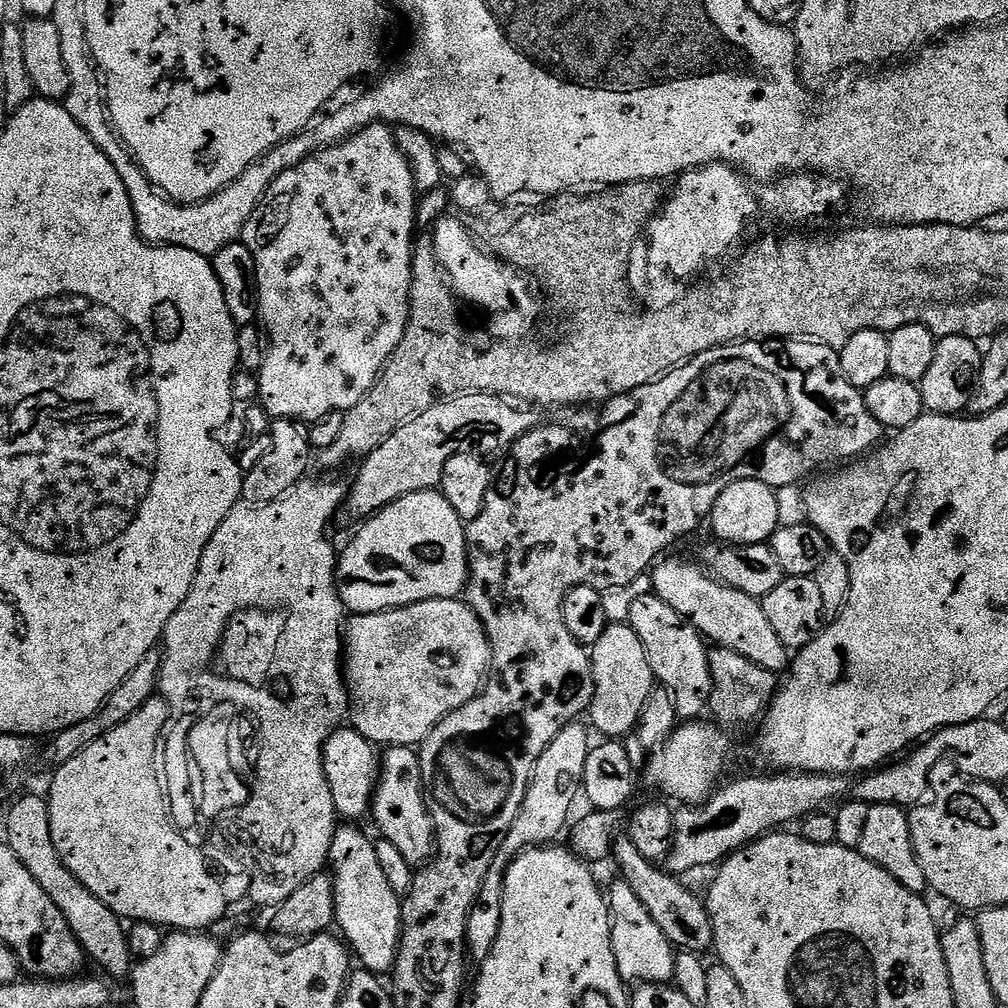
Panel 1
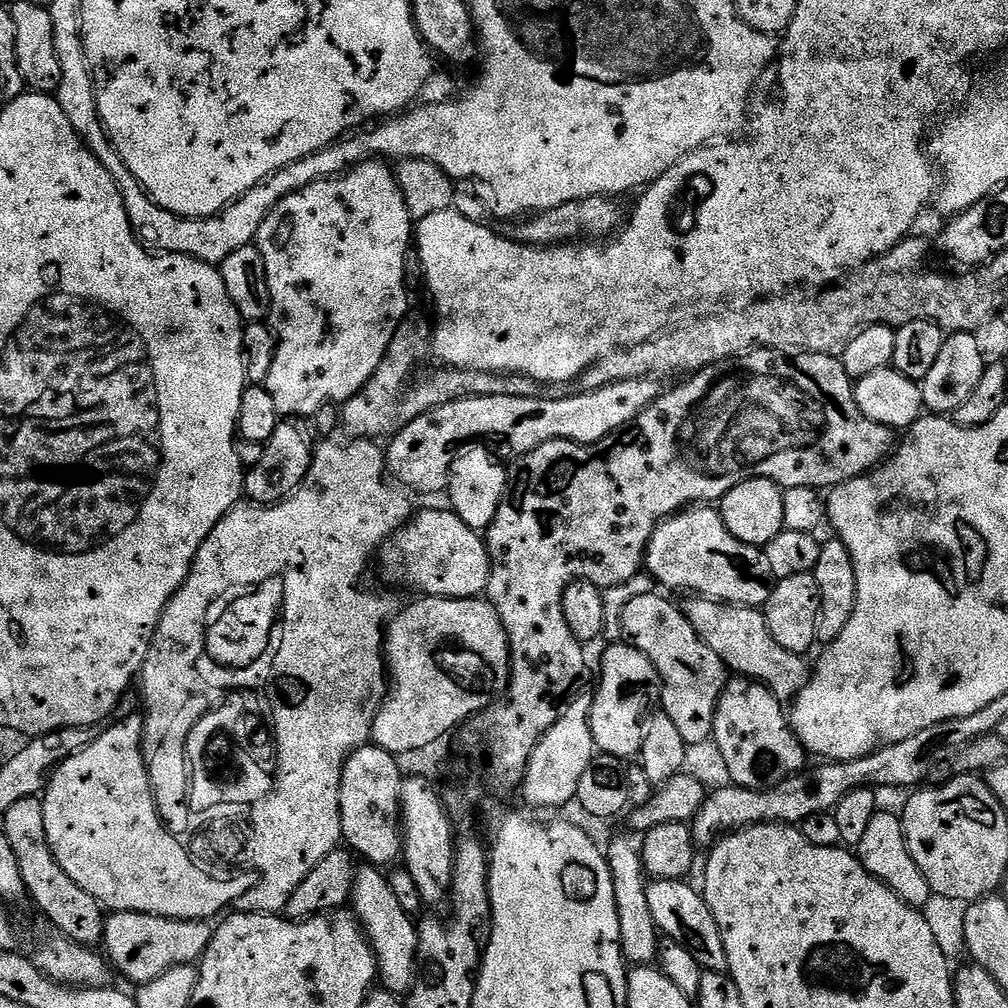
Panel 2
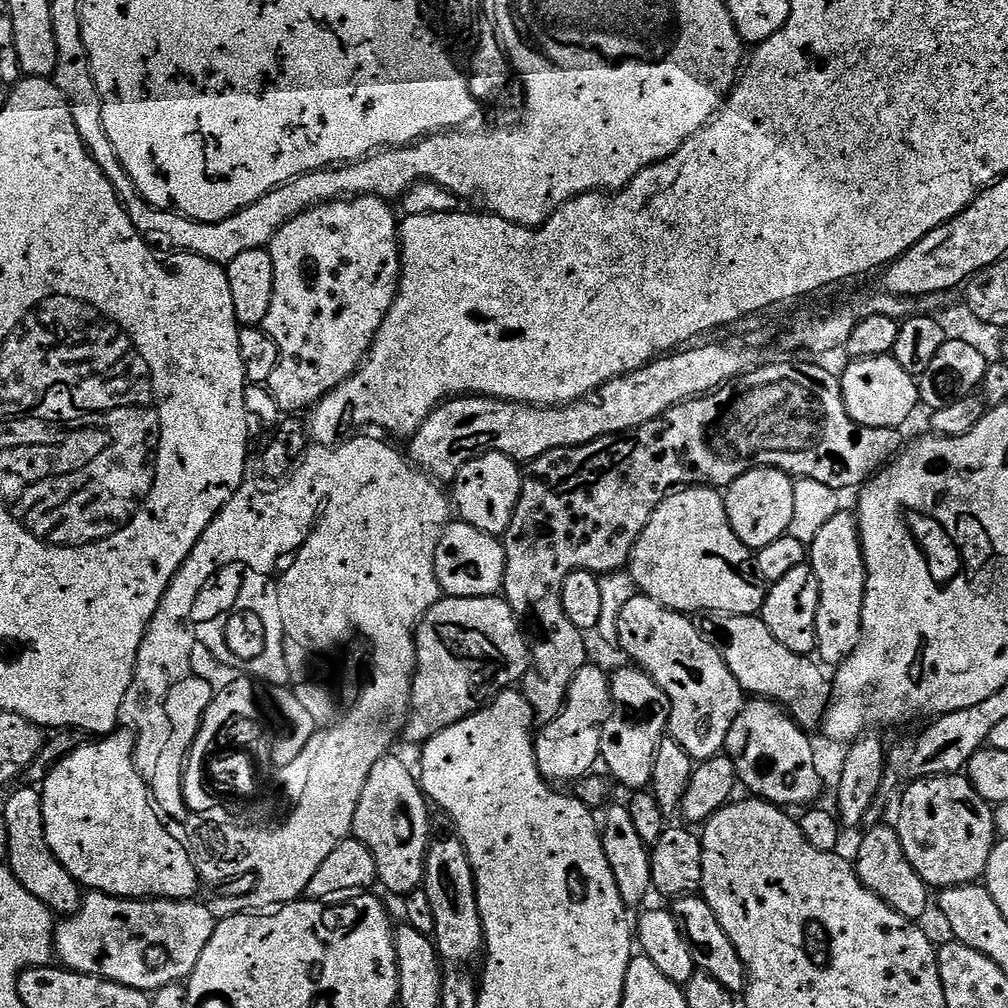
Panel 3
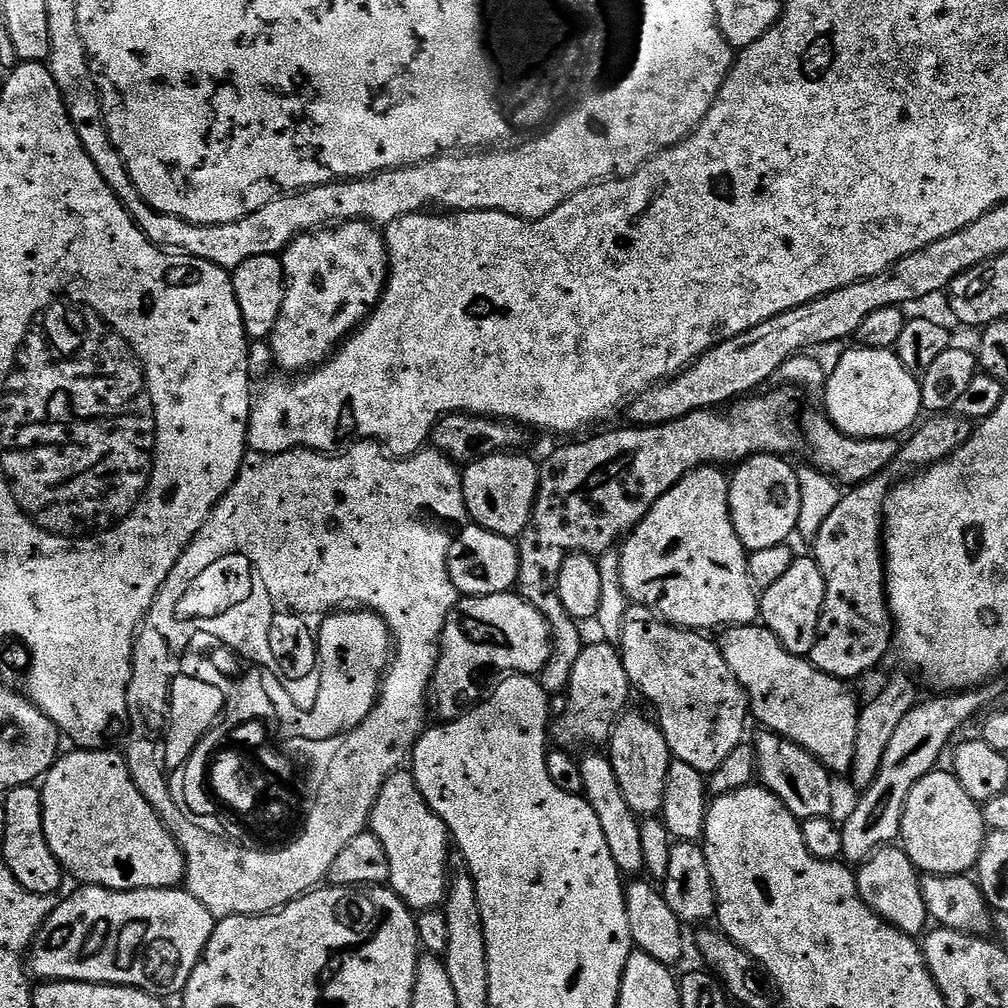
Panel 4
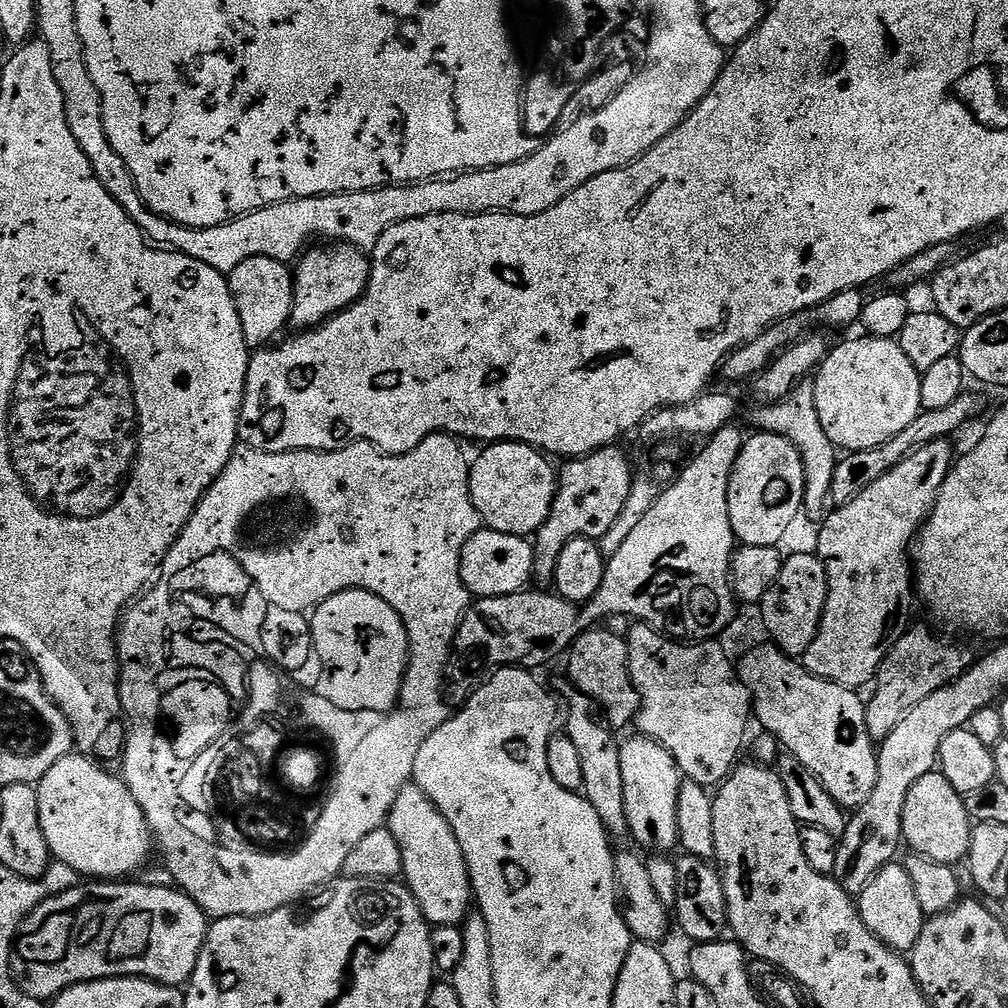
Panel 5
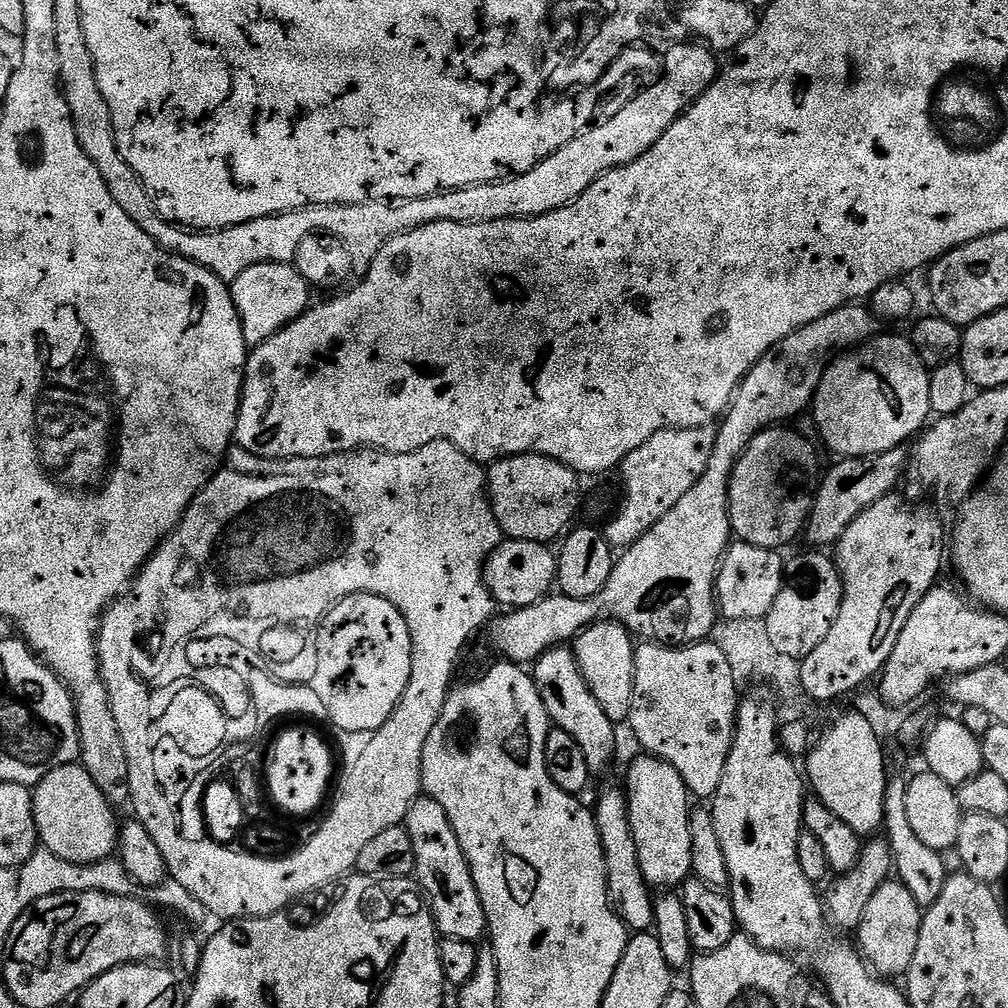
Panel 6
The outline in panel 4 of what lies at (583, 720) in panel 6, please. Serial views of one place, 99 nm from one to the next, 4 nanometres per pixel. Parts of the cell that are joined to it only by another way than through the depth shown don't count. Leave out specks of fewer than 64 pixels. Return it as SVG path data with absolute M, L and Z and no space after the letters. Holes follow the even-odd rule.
M607 755L580 756L584 791L582 793L588 805L598 814L598 823L602 826L602 834L606 834L606 846L610 846L610 854L625 877L632 878L645 871L642 856L642 843L639 837L641 821L636 813L630 810L626 798L622 798L622 786L618 786L618 774L614 774L614 766Z

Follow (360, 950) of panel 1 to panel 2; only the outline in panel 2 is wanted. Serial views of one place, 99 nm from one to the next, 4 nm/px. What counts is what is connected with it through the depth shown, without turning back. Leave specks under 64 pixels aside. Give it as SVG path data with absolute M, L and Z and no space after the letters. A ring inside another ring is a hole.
M360 866L356 869L356 881L352 887L350 908L376 955L378 980L393 996L400 998L411 993L418 979L416 951L418 950L418 924L413 917L398 906L394 890L390 890L388 876L379 867Z

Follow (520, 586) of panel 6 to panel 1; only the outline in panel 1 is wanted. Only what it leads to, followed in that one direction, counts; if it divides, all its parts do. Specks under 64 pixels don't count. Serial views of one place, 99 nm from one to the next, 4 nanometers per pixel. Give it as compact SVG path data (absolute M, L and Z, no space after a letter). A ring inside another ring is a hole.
M439 490L431 492L415 492L414 494L406 494L402 498L398 498L392 504L388 504L385 508L381 508L379 512L375 512L373 516L368 517L359 525L360 528L356 532L356 537L345 546L344 552L339 553L338 563L336 565L336 589L340 595L340 601L344 603L345 609L349 613L369 616L372 612L388 612L392 608L405 608L411 604L418 602L426 602L427 600L454 600L457 599L468 587L468 543L464 537L465 521L454 510L454 506L450 506L450 502L446 502L444 493Z

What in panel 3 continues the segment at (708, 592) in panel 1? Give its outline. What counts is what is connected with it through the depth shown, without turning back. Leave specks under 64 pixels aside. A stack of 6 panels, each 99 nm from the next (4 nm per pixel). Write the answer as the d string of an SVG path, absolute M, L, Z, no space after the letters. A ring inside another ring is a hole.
M701 612L694 620L697 630L706 638L706 642L710 642L718 650L718 654L722 654L722 658L726 662L726 666L730 666L730 674L734 674L734 678L740 683L740 687L745 693L752 698L763 698L772 701L773 704L779 704L801 728L805 730L819 729L824 723L824 711L828 708L828 702L832 699L832 690L830 687L829 673L824 673L825 669L812 656L799 656L794 654L794 650L786 650L786 646L782 646L782 642L778 642L778 638L774 638L774 634L770 634L770 630L766 630L766 622L761 620L759 615L755 616L731 616L725 612Z

